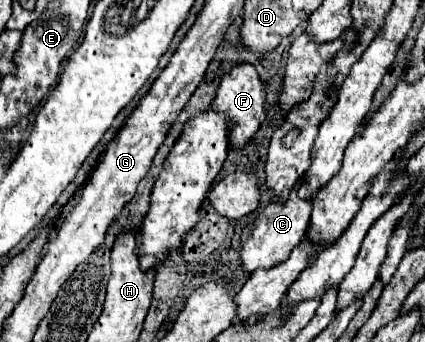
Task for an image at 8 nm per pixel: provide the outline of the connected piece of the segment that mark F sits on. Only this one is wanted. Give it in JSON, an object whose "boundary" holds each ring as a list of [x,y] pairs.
{"boundary":[[[240,62],[240,64],[232,66],[222,76],[212,106],[214,106],[214,110],[220,110],[220,112],[224,112],[228,116],[230,146],[234,146],[234,148],[244,146],[254,136],[254,132],[260,128],[262,120],[266,118],[264,100],[266,100],[266,90],[264,90],[264,84],[260,84],[260,76],[256,74],[256,68],[252,64]]]}

